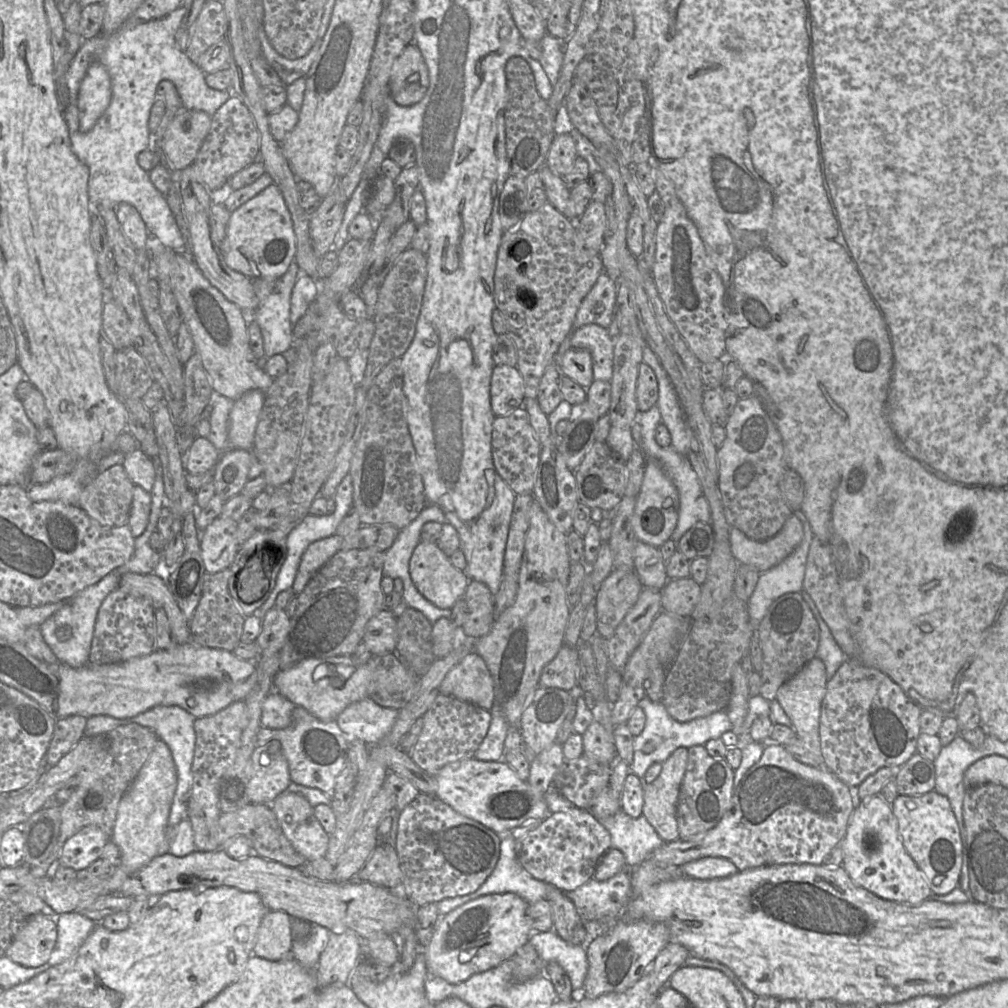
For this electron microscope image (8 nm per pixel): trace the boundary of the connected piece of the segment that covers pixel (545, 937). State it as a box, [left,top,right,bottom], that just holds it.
[530,930,588,993]

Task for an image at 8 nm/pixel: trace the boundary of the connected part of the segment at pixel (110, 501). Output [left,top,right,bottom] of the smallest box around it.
[78,464,133,526]

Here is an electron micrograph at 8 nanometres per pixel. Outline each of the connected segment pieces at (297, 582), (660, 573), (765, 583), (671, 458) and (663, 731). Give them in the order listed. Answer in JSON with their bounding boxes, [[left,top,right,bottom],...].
[[291,534,343,595],[634,540,669,590],[747,510,814,630],[638,405,702,543],[630,696,732,778]]

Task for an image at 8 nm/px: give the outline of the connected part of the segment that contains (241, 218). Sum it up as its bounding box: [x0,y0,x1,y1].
[223,184,296,280]

